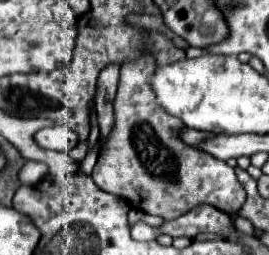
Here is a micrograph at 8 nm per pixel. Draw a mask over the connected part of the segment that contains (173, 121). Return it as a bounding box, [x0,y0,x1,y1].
[93,57,245,221]

